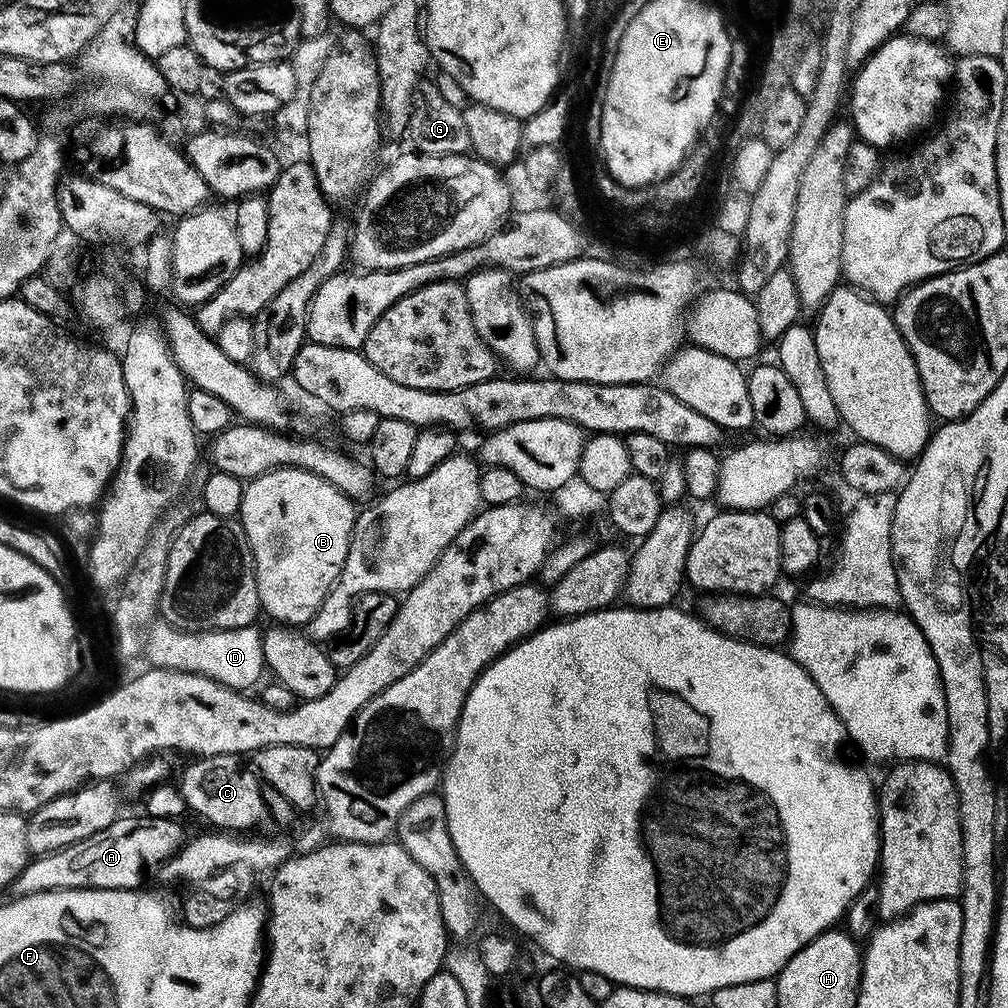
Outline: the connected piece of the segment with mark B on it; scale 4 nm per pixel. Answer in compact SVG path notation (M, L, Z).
M272 468L269 472L263 472L260 476L256 476L253 480L247 481L244 484L244 493L242 494L238 519L244 528L244 533L248 539L248 546L252 549L252 562L256 565L258 598L260 599L260 607L265 617L268 615L272 622L280 626L304 626L307 625L310 618L314 618L314 614L322 606L326 594L336 585L338 574L346 562L346 554L350 550L350 542L352 541L352 527L355 526L358 515L357 505L354 506L352 504L355 503L345 496L343 492L338 491L330 482L326 482L321 476L301 468Z

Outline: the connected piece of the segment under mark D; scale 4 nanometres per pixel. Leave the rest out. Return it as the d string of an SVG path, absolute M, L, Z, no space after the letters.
M156 622L146 632L148 664L179 672L193 672L239 689L240 684L252 684L265 671L264 645L259 627L231 628L225 632L182 632L171 624Z

